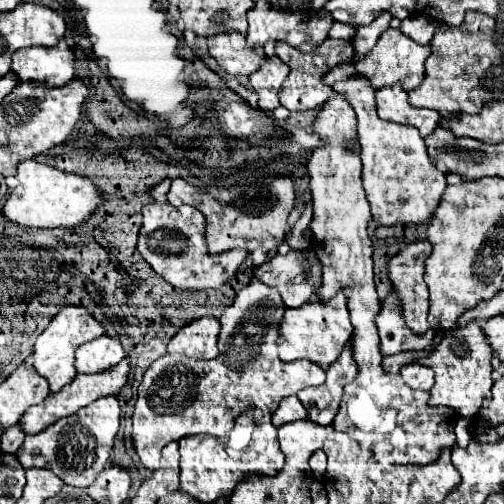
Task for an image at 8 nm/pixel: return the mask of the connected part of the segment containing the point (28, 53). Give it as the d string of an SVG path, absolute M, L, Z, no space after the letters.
M64 40L50 48L24 48L12 56L12 72L16 72L20 80L46 82L46 86L66 86L66 82L74 78L74 70L76 56Z

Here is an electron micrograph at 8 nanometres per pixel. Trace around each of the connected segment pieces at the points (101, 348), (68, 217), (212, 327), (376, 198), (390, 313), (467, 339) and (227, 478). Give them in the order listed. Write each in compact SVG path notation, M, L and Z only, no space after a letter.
M108 334L84 342L76 350L76 370L84 374L92 374L98 370L106 370L110 366L116 366L124 358L124 348L118 338L112 338Z
M42 168L36 178L20 180L18 186L12 190L8 202L4 204L4 216L20 226L32 228L58 228L58 226L80 226L84 224L102 204L104 204L102 190L86 176L68 174L60 168Z
M204 316L192 320L190 324L182 326L178 334L170 340L168 352L170 354L186 354L196 360L210 360L218 356L218 332L220 322L212 316Z
M348 76L332 86L336 92L344 92L358 116L358 136L362 148L362 180L368 202L372 204L372 218L380 226L392 226L398 222L426 222L442 200L446 188L446 174L440 172L428 158L426 146L418 130L412 126L396 124L378 118L376 114L376 88L364 76Z
M390 288L388 296L382 300L382 308L376 316L376 326L380 332L382 356L398 354L404 350L424 350L434 340L434 330L428 330L424 334L414 334L406 326L402 300L398 298L398 292L394 288Z
M470 320L466 326L446 330L442 342L434 348L434 352L418 360L420 364L430 366L436 374L436 384L430 390L428 404L452 406L460 416L472 418L482 406L482 400L490 396L490 388L494 384L490 358L492 358L492 346L486 340L482 328L478 326L478 320Z
M240 416L234 422L230 436L222 440L208 434L198 434L198 436L182 438L178 444L180 444L180 456L182 456L180 458L180 488L202 502L212 502L214 498L230 496L234 486L242 480L244 474L276 474L284 466L284 454L276 440L276 428L272 426L268 416L260 416L258 420L250 416Z

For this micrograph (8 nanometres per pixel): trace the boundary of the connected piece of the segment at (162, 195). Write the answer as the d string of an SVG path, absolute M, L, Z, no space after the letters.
M164 178L162 182L158 182L156 186L152 186L152 188L150 188L150 192L148 192L150 200L166 200L168 188L170 188L170 178Z

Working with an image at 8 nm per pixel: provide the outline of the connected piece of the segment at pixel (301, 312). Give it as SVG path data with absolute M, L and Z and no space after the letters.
M338 292L328 302L306 302L298 308L288 308L280 322L280 342L278 342L280 358L284 362L308 358L318 362L326 370L326 366L334 362L334 358L338 358L352 330L354 328L350 324L350 310L346 306L344 292Z

